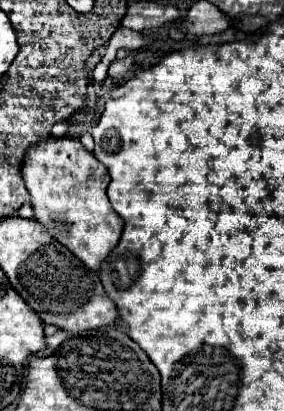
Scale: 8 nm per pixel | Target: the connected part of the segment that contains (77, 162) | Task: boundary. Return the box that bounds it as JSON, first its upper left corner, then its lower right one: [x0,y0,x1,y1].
[22,137,124,271]

